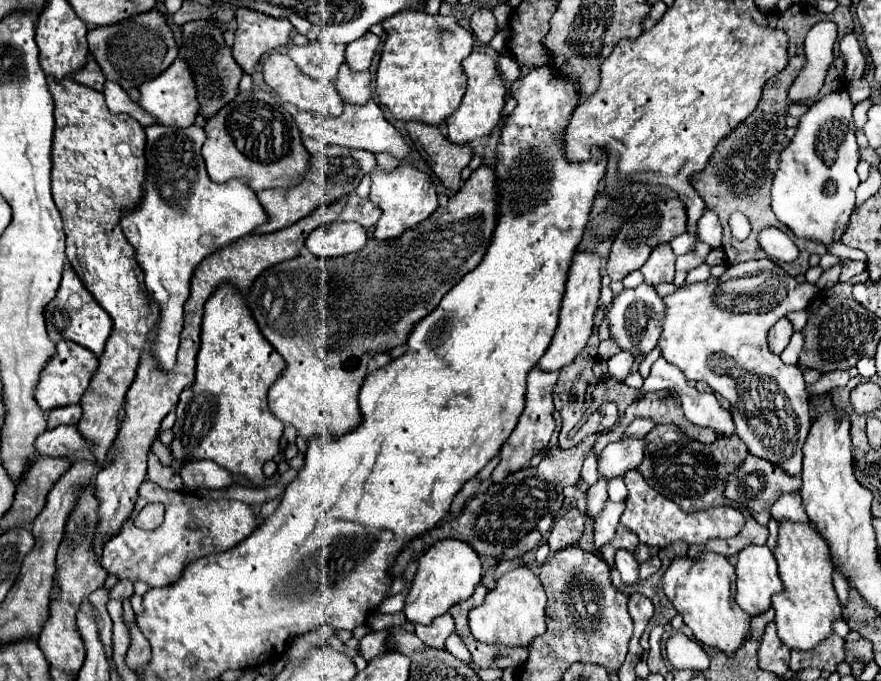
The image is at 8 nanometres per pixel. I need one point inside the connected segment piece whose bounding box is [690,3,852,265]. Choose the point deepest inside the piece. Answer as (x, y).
(739, 175)

